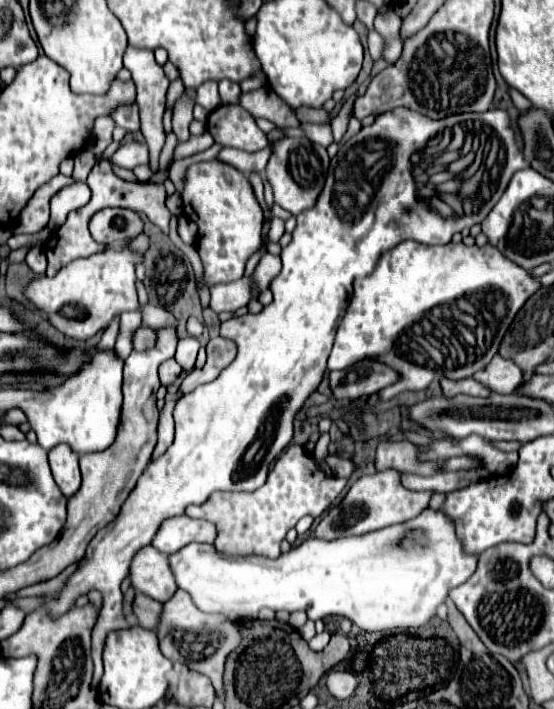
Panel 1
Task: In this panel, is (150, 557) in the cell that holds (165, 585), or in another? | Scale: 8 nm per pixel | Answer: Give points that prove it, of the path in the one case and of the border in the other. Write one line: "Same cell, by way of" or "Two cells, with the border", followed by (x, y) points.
Same cell, by way of (156, 571)

